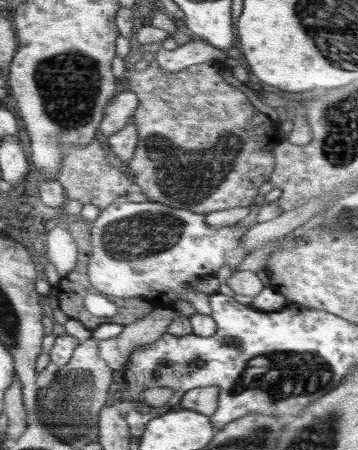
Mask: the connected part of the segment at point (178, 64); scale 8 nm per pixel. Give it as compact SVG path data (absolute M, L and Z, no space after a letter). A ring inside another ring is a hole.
M199 39L178 46L174 50L158 49L154 54L156 54L155 64L160 65L166 73L186 69L198 63L225 62L229 57L222 50Z

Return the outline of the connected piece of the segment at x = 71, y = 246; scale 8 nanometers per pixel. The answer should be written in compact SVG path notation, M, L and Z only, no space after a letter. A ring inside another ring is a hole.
M54 222L52 228L48 230L48 238L46 238L46 247L44 249L46 258L43 258L43 261L52 264L60 277L66 276L78 264L76 244L77 242L66 230L65 225ZM54 226L58 226L58 228L54 228Z

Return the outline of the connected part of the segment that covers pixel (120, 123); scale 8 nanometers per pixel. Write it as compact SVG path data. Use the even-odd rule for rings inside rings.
M120 90L106 107L104 107L104 116L100 121L99 133L109 137L124 128L130 116L138 107L138 98L130 90Z

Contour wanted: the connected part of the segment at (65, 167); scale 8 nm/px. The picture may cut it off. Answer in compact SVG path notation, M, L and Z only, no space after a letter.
M98 138L92 139L88 145L78 147L64 147L62 149L62 161L60 161L60 173L58 181L62 185L67 200L78 200L80 203L92 204L100 211L110 207L114 200L125 197L125 194L136 189L131 175L126 175L108 163L106 152Z

